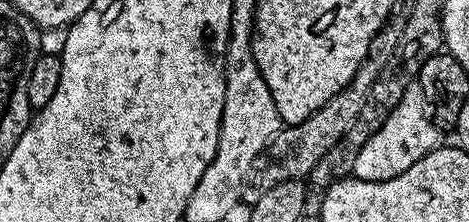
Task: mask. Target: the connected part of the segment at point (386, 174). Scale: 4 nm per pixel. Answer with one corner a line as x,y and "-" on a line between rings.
414,83
403,95
399,107
387,115
383,127
379,131
368,134
361,145
361,150
353,157
352,176
364,181
389,181
392,177
403,175
411,163
419,163
423,155
442,144
442,130
437,128
432,117
427,115
425,100
421,94
421,86

